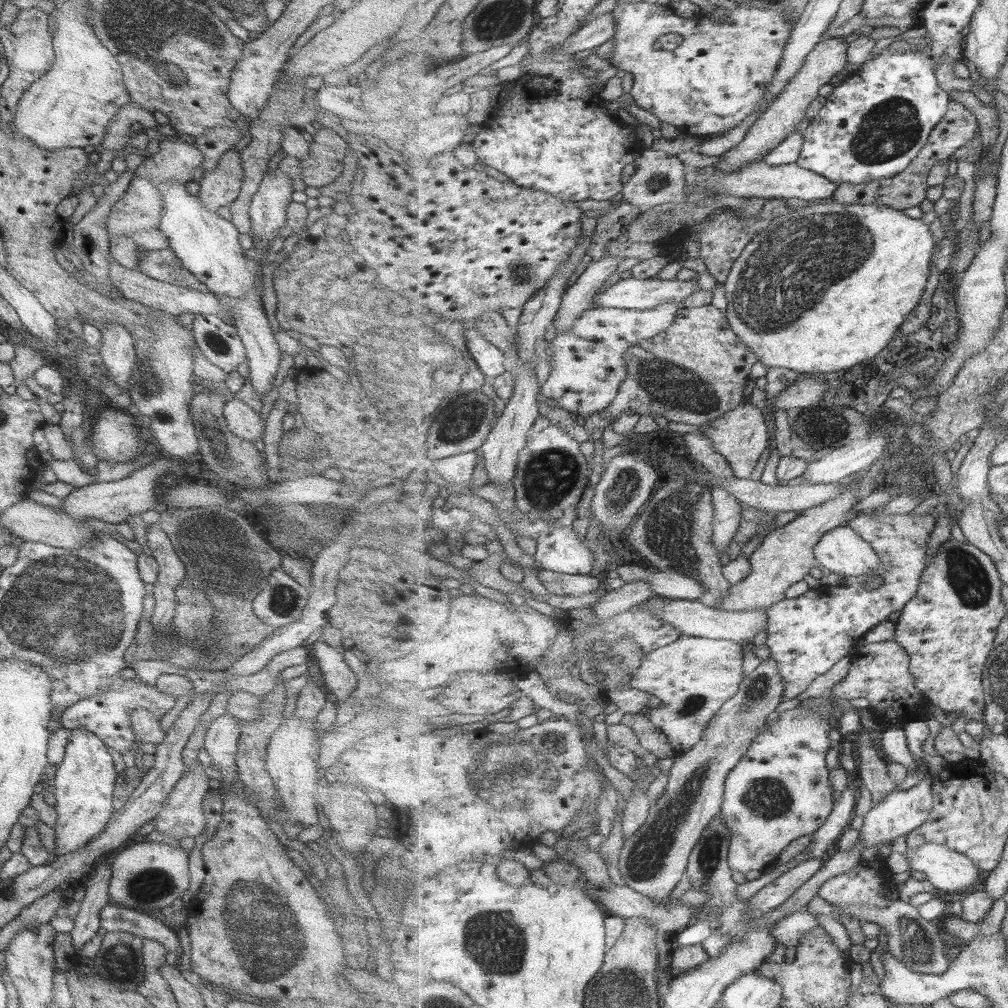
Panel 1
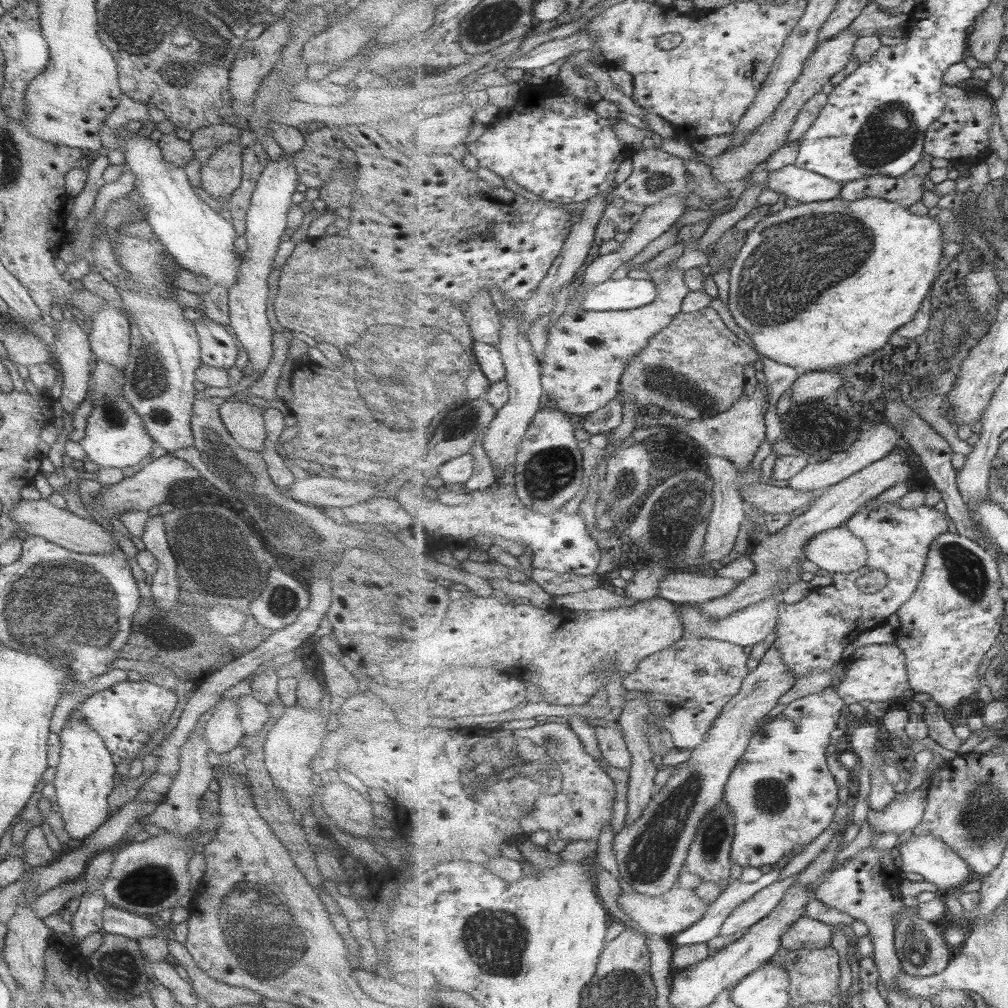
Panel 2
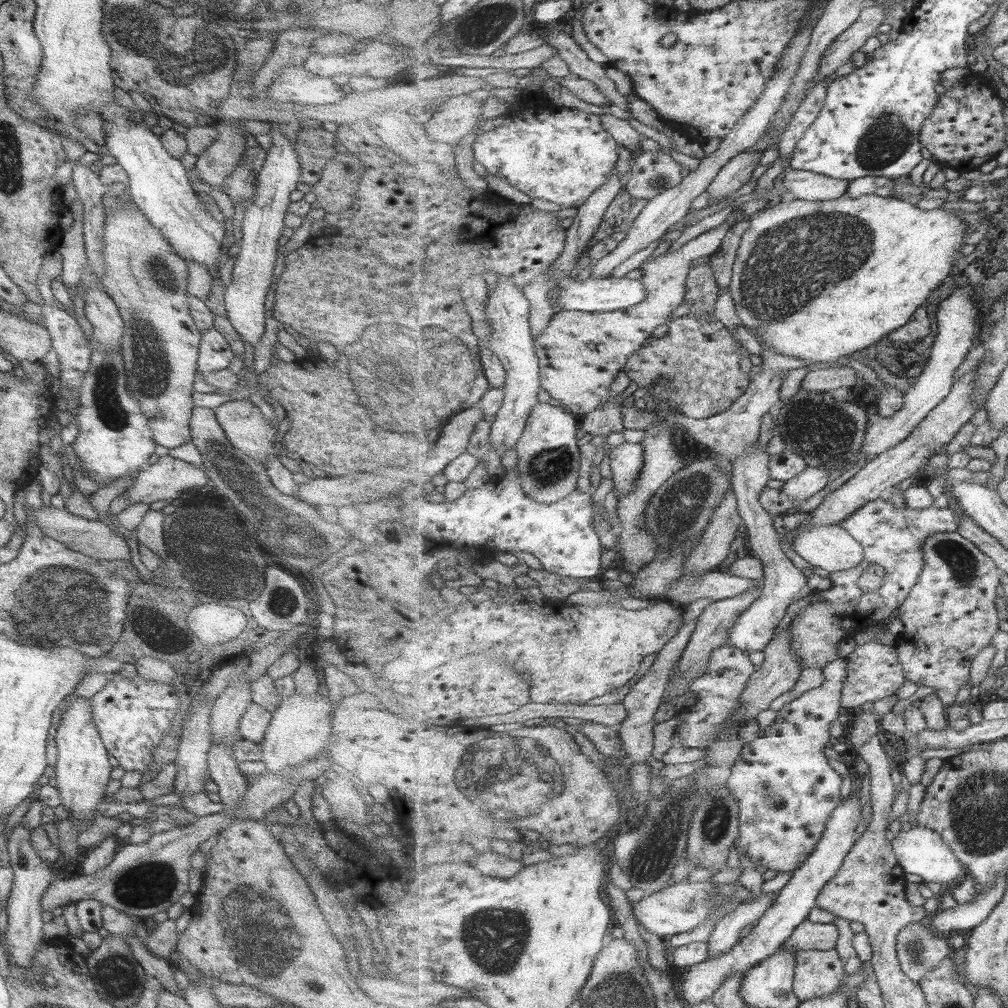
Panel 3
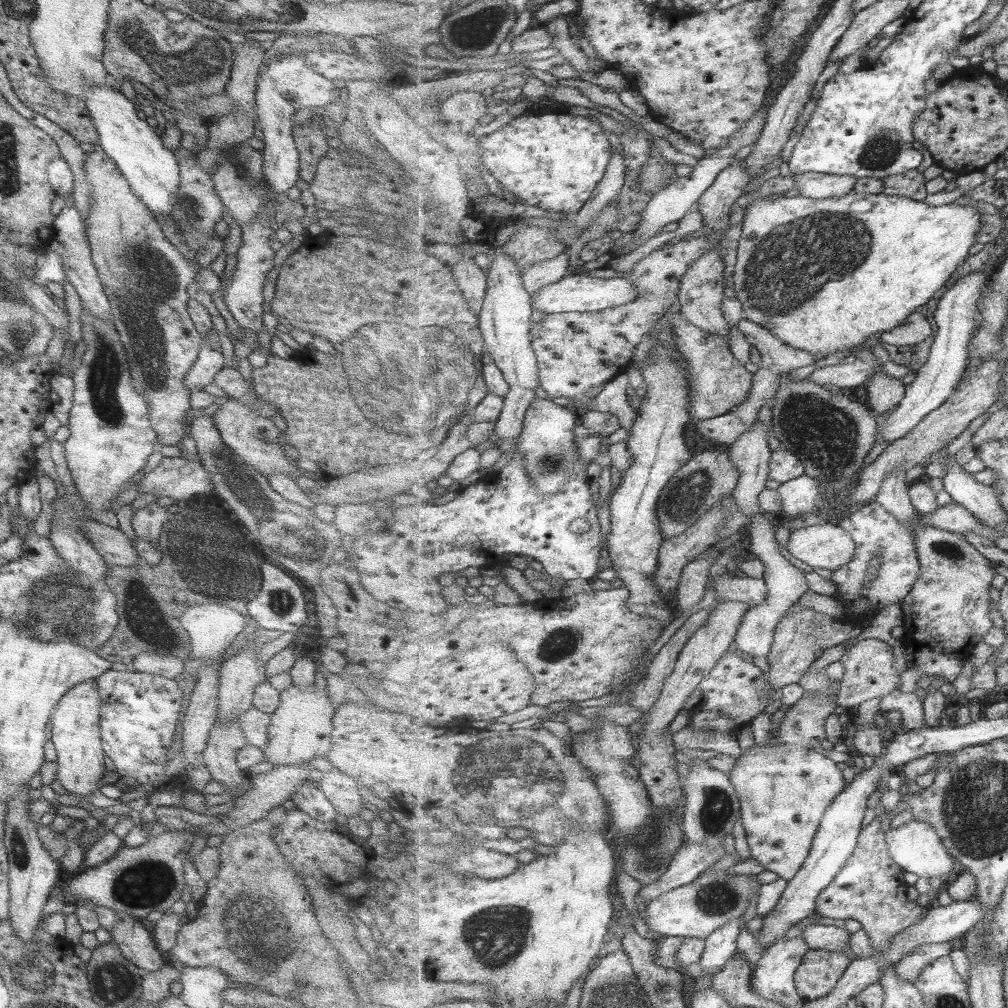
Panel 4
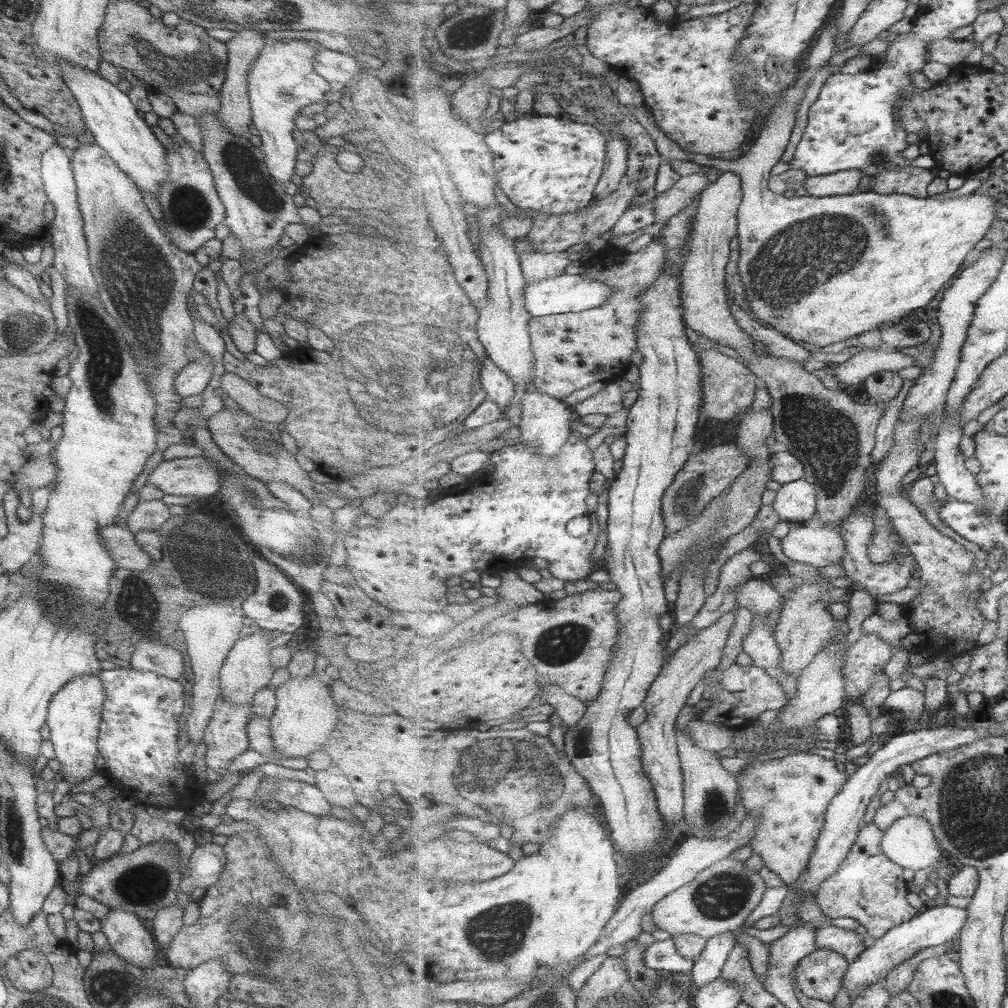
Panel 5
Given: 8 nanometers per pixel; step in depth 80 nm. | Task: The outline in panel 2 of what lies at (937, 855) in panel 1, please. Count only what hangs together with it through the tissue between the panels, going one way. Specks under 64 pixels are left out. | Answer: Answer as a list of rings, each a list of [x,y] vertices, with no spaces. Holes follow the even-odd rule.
[[[913,833],[905,843],[896,847],[902,859],[901,870],[903,873],[917,873],[925,881],[932,882],[938,888],[944,888],[948,892],[975,877],[975,873],[967,861],[938,836],[932,834],[916,836]]]

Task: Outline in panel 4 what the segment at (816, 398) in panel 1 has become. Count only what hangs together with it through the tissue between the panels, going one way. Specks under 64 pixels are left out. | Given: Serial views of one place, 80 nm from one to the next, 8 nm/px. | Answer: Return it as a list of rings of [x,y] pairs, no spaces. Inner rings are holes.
[[[855,359],[853,363],[841,363],[817,369],[811,376],[811,380],[815,380],[817,385],[829,388],[835,386],[837,388],[857,388],[857,386],[865,385],[865,380],[869,374],[875,374],[875,361],[866,361],[866,359]]]

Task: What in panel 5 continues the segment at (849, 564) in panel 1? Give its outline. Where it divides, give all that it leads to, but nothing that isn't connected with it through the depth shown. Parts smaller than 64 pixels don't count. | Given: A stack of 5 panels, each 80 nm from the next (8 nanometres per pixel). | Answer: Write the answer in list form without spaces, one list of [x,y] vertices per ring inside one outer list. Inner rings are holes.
[[[804,524],[791,527],[781,540],[781,548],[789,559],[825,568],[842,564],[848,551],[843,533],[835,527]]]

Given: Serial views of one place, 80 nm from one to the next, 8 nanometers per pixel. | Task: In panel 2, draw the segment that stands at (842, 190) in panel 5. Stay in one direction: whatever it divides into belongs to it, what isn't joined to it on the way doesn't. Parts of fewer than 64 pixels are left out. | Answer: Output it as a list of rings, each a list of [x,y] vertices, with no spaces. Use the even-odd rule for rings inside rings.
[[[795,164],[777,172],[757,170],[749,179],[749,186],[765,185],[775,193],[785,194],[801,203],[816,203],[839,198],[845,184],[820,176],[818,173],[799,168]]]

